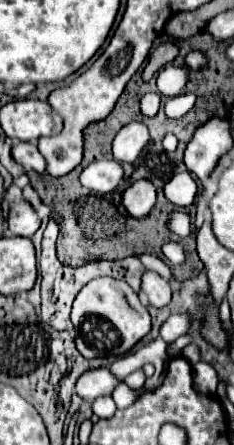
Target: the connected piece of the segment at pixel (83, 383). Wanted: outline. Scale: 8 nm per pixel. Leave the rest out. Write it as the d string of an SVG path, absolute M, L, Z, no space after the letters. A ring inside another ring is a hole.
M110 367L100 369L88 369L80 375L76 383L76 393L86 399L96 399L102 395L112 395L114 387L118 385L118 377L110 371Z

